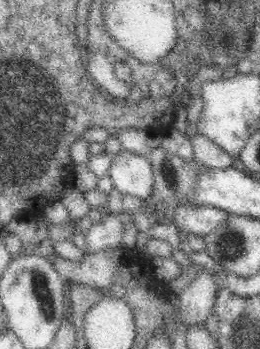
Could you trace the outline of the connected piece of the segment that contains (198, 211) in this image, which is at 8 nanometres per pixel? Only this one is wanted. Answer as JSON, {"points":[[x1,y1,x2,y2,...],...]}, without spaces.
{"points":[[178,207,173,211,173,220,178,229,188,229,194,236,204,237,222,225,229,214,215,207]]}

